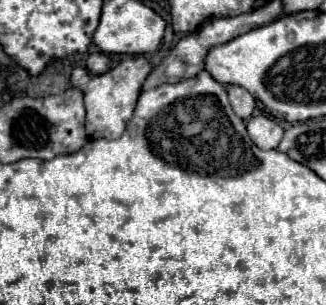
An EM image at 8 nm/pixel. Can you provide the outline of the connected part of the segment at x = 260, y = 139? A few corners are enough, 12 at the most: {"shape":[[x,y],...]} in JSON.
{"shape":[[266,116],[246,122],[248,136],[262,150],[278,148],[282,126]]}

